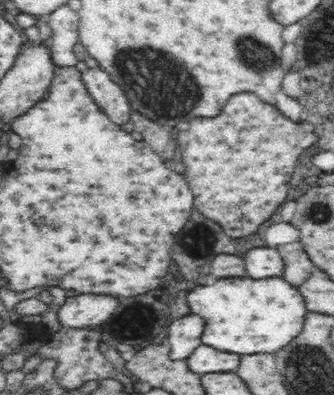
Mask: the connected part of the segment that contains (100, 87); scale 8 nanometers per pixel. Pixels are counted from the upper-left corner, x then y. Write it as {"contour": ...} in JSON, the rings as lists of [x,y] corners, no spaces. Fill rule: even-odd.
{"contour":[[[101,66],[88,67],[82,79],[102,112],[114,123],[129,128],[133,108],[126,91],[113,82],[111,75]]]}

